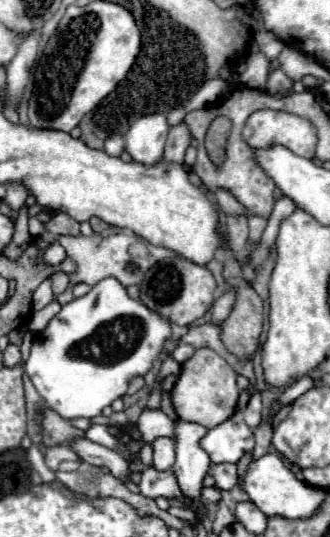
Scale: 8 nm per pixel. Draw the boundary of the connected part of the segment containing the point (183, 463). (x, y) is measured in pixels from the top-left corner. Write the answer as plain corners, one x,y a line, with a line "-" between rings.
176,421
176,463
172,467
176,479
178,479
178,487
182,491
182,495
190,501
190,509
196,513
196,517
200,517
200,507
196,503
202,501
202,479
208,475
210,469
210,457
208,453
200,447
200,439
206,435
206,427
198,425
198,423
188,423
188,421

